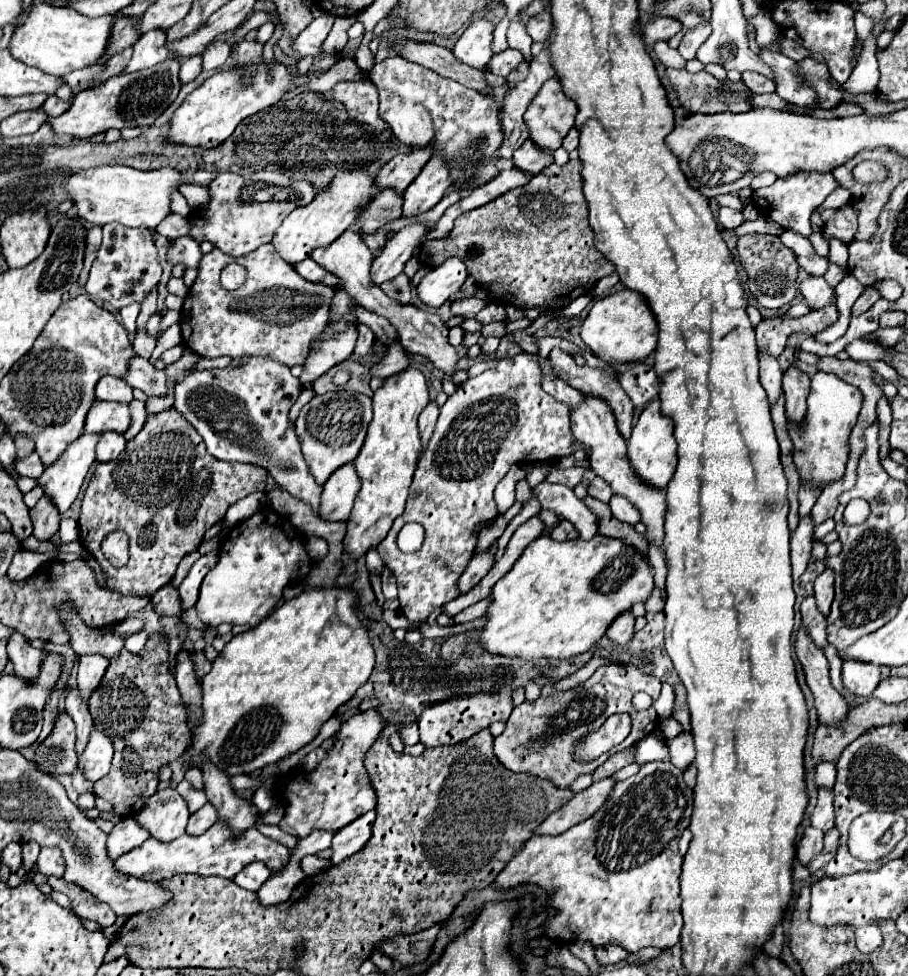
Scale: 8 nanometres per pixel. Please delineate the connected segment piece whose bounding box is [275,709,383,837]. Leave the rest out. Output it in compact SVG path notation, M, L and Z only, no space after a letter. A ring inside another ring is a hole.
M371 709L349 717L335 733L335 747L329 749L327 759L323 759L315 771L299 773L283 785L277 785L277 795L287 799L287 813L279 827L295 837L305 837L311 829L325 829L333 833L341 829L341 825L347 825L355 817L371 811L375 807L375 793L363 767L363 757L379 737L381 729L383 721L379 721Z

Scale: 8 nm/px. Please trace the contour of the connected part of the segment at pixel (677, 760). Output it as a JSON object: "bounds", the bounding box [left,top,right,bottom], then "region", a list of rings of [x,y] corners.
{"bounds":[669,731,695,771],"region":[[[683,731],[681,735],[677,735],[675,739],[669,741],[669,751],[671,751],[671,763],[675,767],[679,767],[681,771],[693,763],[695,759],[695,743],[693,743],[693,735]]]}

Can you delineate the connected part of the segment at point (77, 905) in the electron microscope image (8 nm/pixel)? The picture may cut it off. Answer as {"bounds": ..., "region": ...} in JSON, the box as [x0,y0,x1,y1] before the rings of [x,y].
{"bounds":[47,877,115,929],"region":[[[49,877],[47,883],[53,887],[53,891],[61,891],[71,899],[71,907],[75,913],[79,913],[79,917],[97,921],[101,929],[115,923],[113,909],[103,905],[103,901],[99,901],[95,895],[87,893],[85,889],[73,885],[73,883],[67,883],[65,879],[59,879],[59,877]]]}

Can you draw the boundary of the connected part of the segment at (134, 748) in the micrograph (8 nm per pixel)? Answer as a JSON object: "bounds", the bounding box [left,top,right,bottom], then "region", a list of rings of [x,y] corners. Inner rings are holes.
{"bounds":[89,633,191,817],"region":[[[153,633],[143,653],[133,655],[123,649],[123,653],[111,661],[103,681],[89,699],[95,729],[113,739],[115,747],[115,765],[99,779],[99,797],[113,805],[113,815],[117,817],[133,815],[139,801],[143,801],[143,797],[149,799],[157,791],[159,769],[177,761],[191,745],[191,733],[185,725],[187,713],[167,665],[167,641],[163,635]]]}

